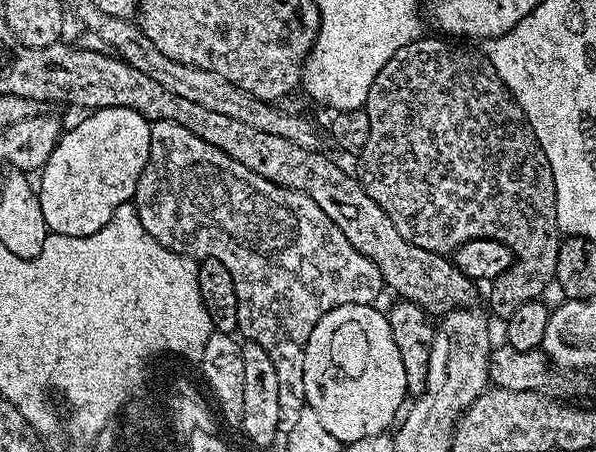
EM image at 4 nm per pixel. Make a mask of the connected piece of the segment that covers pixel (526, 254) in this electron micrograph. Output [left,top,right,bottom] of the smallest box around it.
[359,37,563,297]

